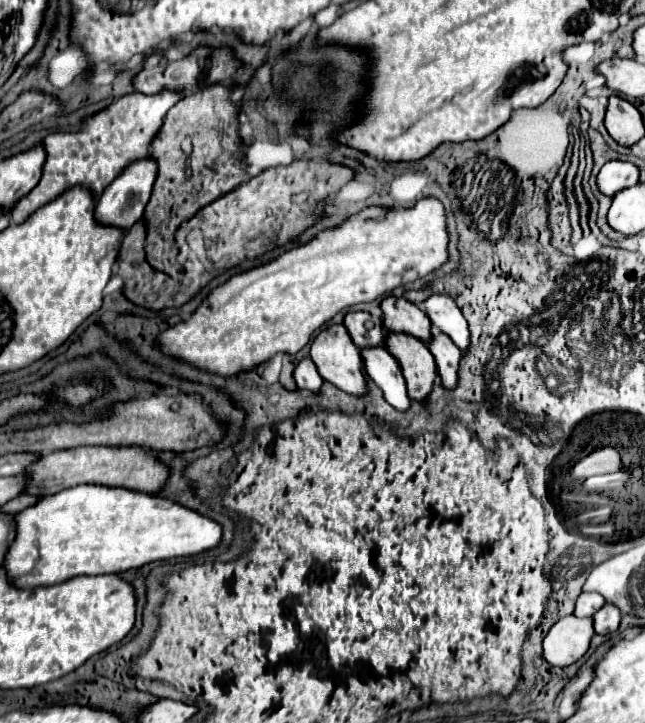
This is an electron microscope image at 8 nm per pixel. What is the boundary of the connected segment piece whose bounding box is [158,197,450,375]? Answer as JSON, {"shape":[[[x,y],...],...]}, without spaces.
{"shape":[[[422,197],[412,207],[368,207],[350,217],[344,225],[318,233],[308,243],[294,247],[266,265],[234,275],[216,287],[208,299],[194,311],[192,319],[178,323],[158,337],[162,351],[208,369],[218,375],[234,375],[254,369],[276,353],[298,353],[326,321],[346,307],[374,301],[392,293],[392,289],[426,277],[448,263],[448,223],[446,209],[436,197]]]}

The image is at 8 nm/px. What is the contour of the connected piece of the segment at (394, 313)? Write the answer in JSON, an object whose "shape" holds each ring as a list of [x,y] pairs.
{"shape":[[[386,297],[382,301],[384,325],[388,331],[412,335],[424,343],[428,343],[432,335],[432,323],[424,311],[420,311],[414,303],[404,297]]]}

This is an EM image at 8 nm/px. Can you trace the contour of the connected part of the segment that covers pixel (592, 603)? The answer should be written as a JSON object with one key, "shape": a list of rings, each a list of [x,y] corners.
{"shape":[[[582,593],[576,601],[576,609],[574,615],[578,617],[592,617],[602,605],[604,605],[604,597],[600,593]]]}

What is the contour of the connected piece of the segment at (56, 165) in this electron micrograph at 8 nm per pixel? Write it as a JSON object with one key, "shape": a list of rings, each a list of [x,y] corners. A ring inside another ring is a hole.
{"shape":[[[160,91],[158,95],[142,95],[142,93],[128,93],[106,109],[90,115],[84,119],[84,127],[80,131],[70,133],[52,133],[44,139],[46,147],[46,163],[42,167],[40,183],[22,197],[22,203],[14,207],[12,223],[22,223],[30,213],[34,213],[44,203],[56,199],[64,189],[72,185],[86,185],[94,191],[94,197],[104,191],[106,185],[124,169],[130,161],[148,155],[150,139],[158,135],[158,127],[162,127],[162,119],[166,117],[168,109],[174,107],[184,97],[184,91]]]}

